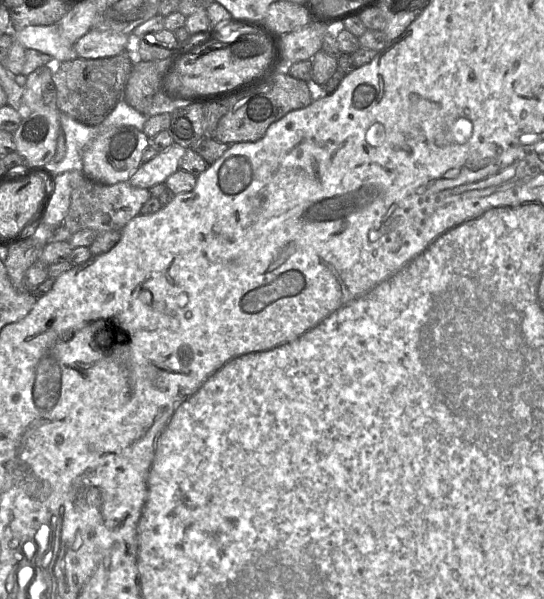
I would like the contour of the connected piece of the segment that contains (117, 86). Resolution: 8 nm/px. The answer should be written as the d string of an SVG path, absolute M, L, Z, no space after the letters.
M124 51L114 57L100 59L82 59L53 64L52 84L56 89L56 108L60 113L65 113L78 123L85 126L98 126L113 111L117 103L124 100L126 82L131 73L135 56L129 51Z

